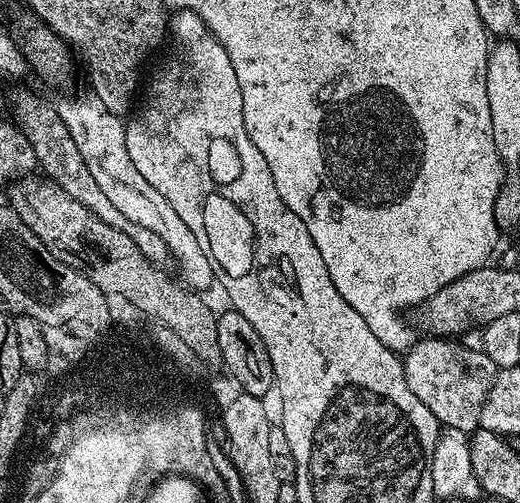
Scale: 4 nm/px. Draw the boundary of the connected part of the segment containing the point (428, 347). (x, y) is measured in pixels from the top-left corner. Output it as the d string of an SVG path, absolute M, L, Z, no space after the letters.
M422 337L415 342L414 346L410 348L409 351L405 352L404 355L404 362L402 363L402 374L404 378L408 381L408 389L410 393L417 397L419 403L423 403L426 406L426 409L430 411L433 415L435 420L443 428L451 427L452 429L460 429L467 433L473 433L478 430L480 426L480 415L482 413L482 407L486 403L486 398L488 397L488 393L492 389L492 385L494 384L494 376L496 374L496 368L494 362L492 362L489 357L485 355L480 349L474 349L474 351L470 351L465 355L464 352L461 351L460 348L457 347L457 342L451 341L449 338L446 337Z

